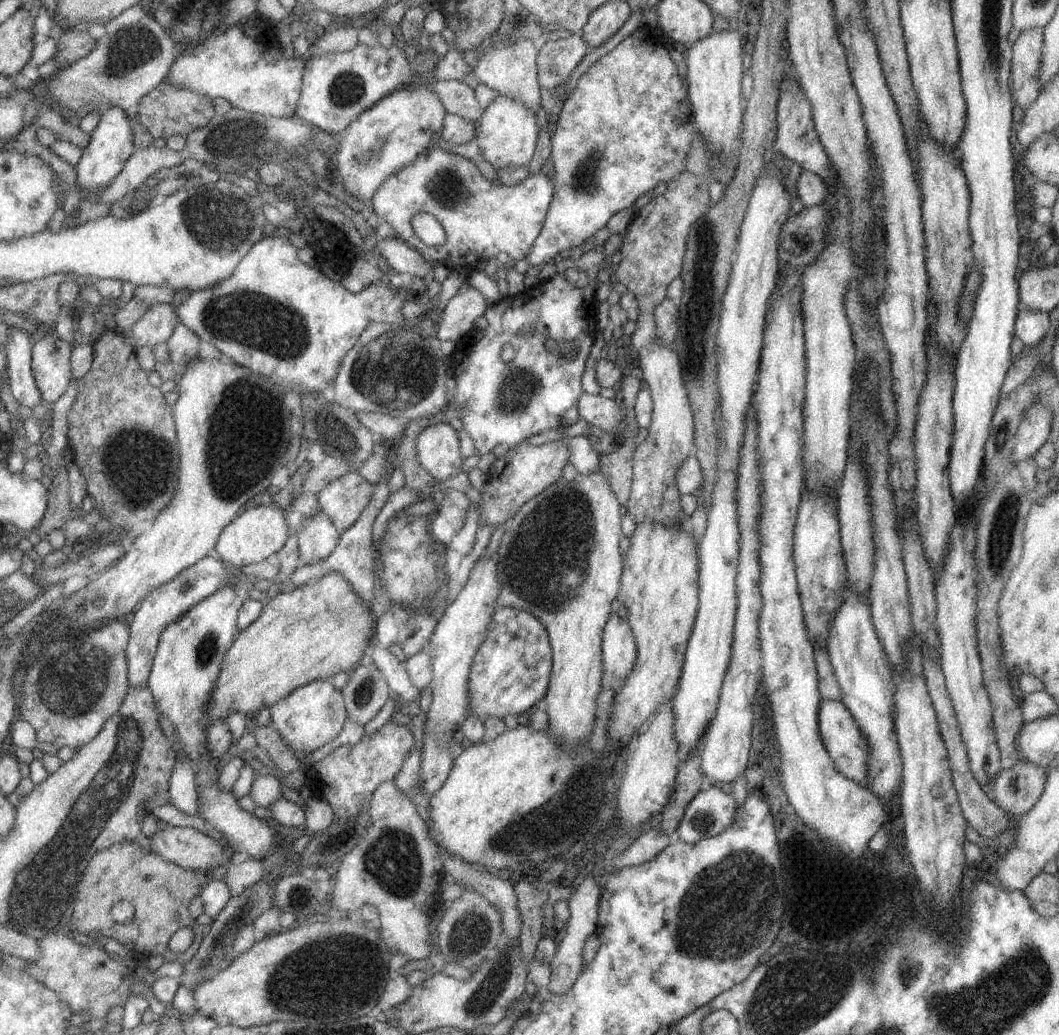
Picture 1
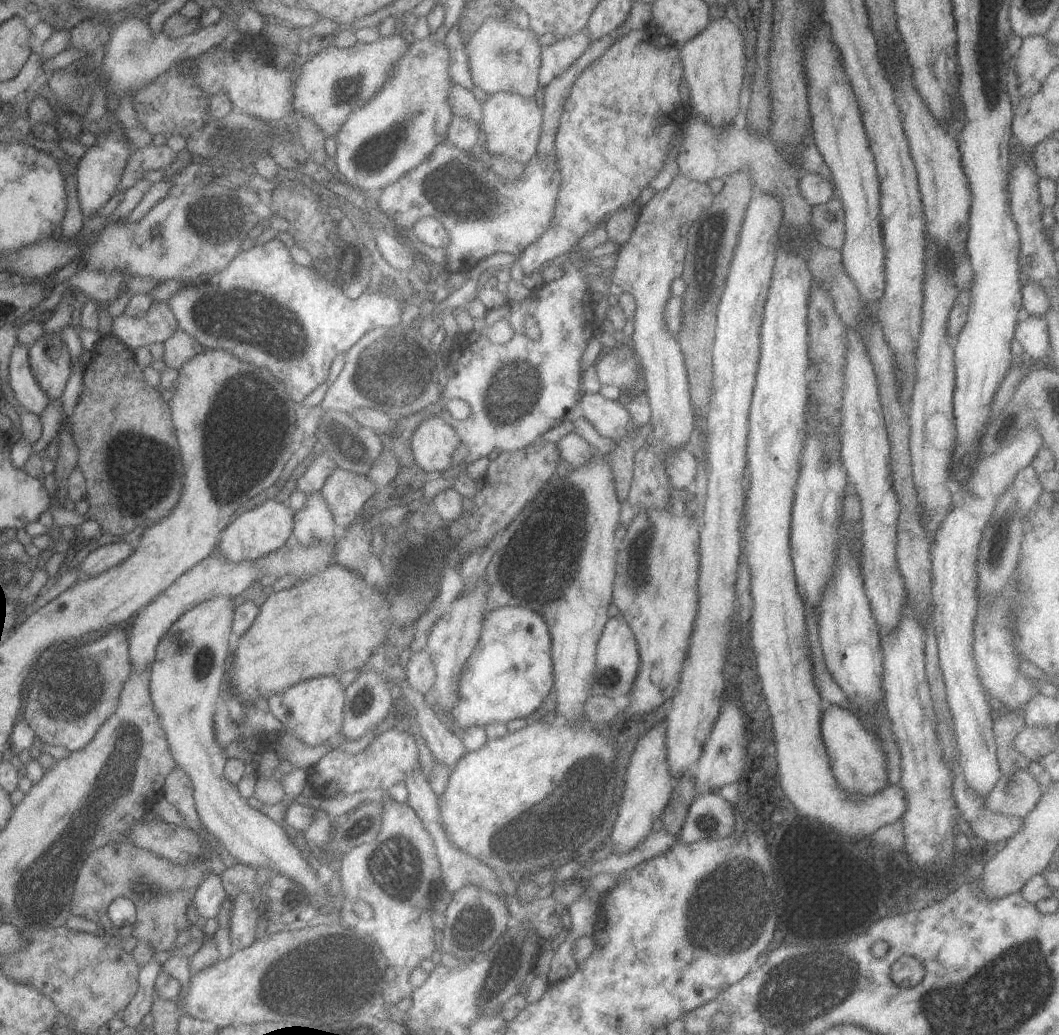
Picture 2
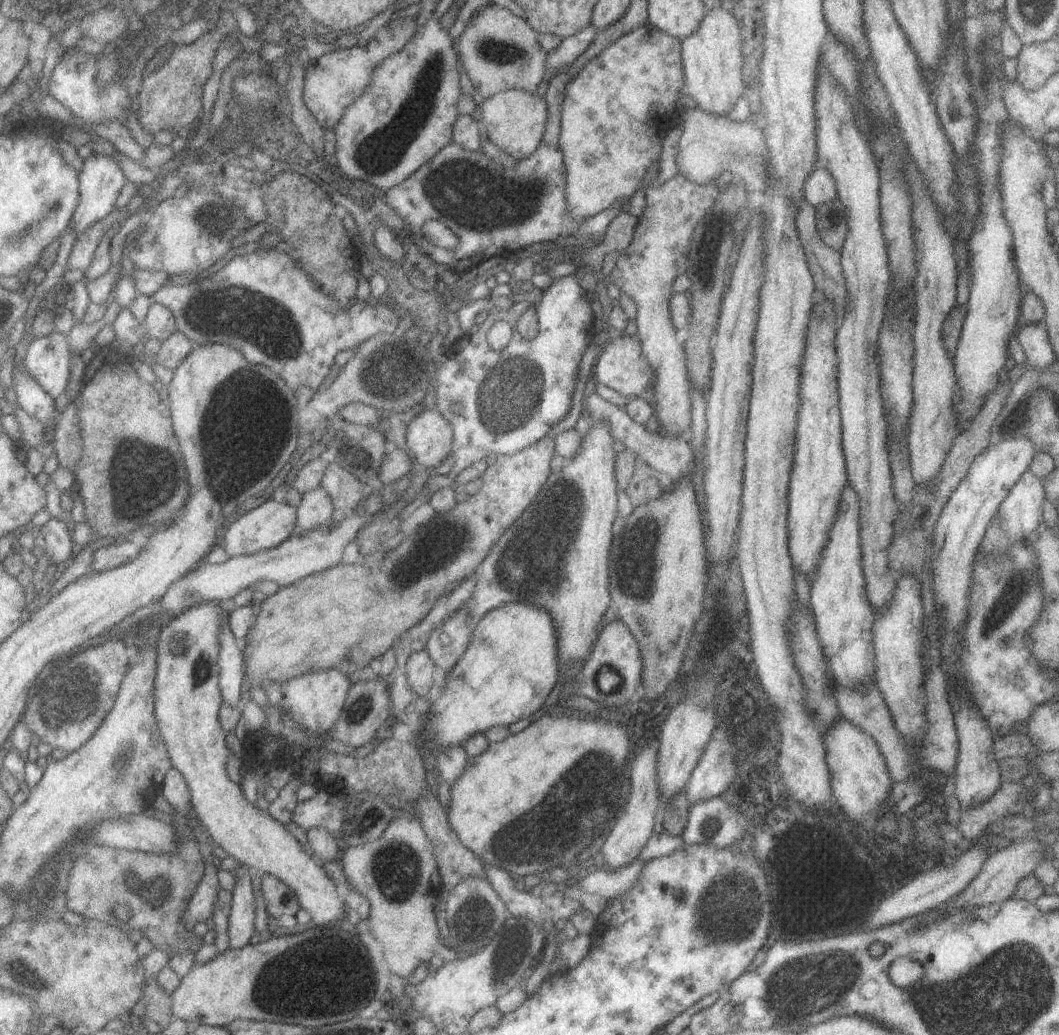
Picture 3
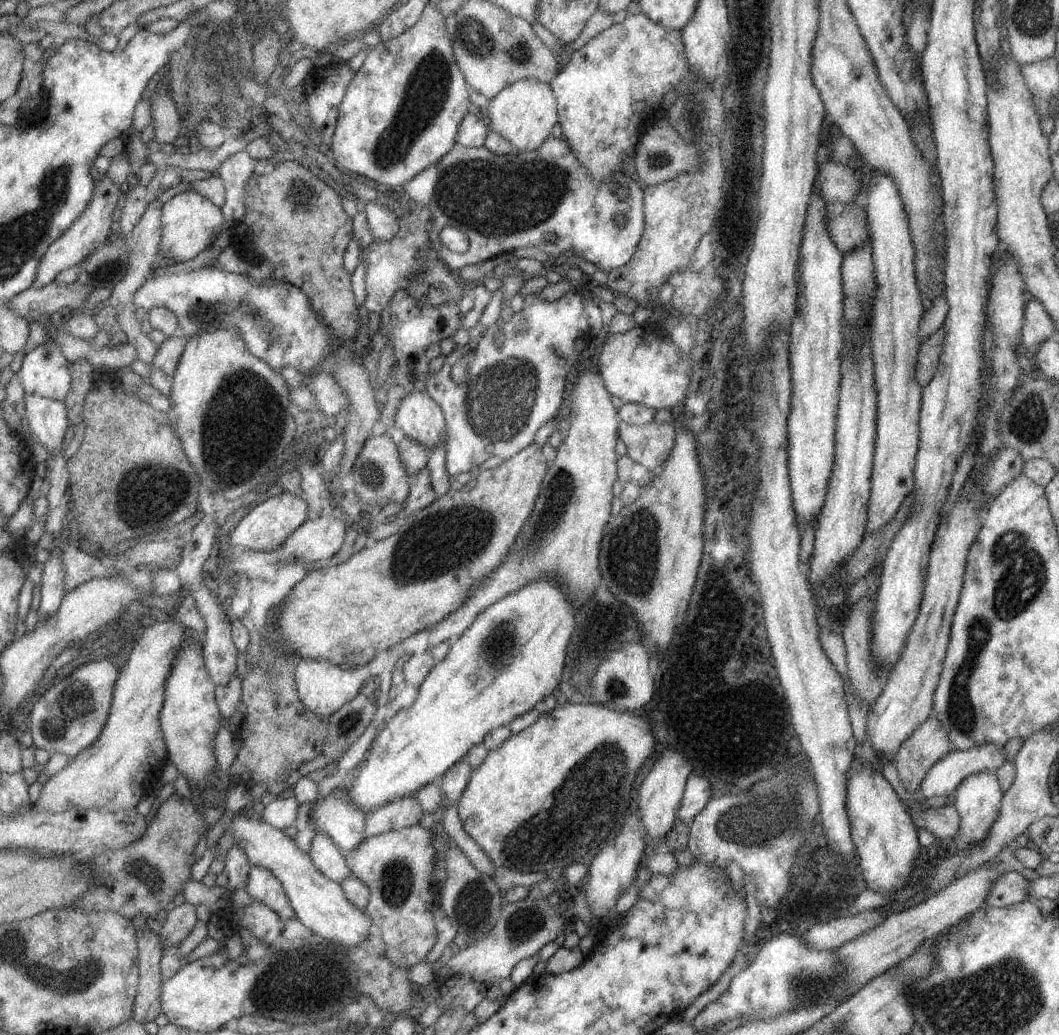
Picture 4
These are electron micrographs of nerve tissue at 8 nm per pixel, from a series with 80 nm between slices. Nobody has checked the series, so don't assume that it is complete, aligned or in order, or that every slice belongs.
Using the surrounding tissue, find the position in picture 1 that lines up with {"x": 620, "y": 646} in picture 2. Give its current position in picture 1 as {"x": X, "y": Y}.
{"x": 620, "y": 646}

